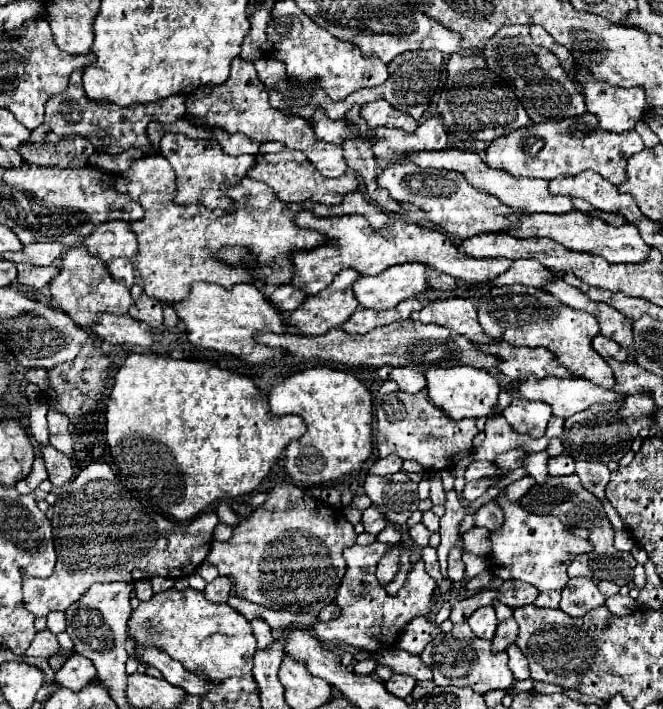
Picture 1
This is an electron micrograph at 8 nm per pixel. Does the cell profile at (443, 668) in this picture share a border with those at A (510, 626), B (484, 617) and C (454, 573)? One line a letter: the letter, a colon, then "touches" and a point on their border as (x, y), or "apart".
A: touches (493, 651)
B: touches (474, 633)
C: apart

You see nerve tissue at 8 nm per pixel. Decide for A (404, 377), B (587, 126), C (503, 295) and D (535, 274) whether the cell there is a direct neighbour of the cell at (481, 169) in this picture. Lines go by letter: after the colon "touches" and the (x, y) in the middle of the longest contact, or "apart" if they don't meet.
A: apart
B: touches (510, 172)
C: apart
D: apart

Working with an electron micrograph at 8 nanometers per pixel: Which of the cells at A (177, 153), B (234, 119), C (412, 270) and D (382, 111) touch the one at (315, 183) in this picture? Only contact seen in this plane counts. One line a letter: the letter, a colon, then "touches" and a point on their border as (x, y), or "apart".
A: touches (251, 167)
B: touches (314, 164)
C: apart
D: apart

